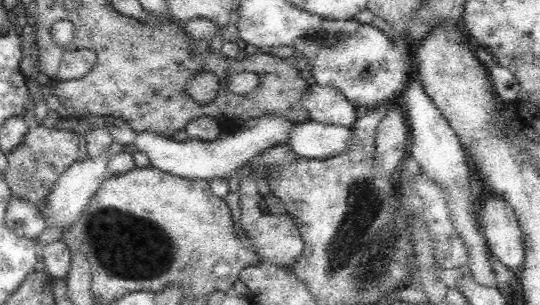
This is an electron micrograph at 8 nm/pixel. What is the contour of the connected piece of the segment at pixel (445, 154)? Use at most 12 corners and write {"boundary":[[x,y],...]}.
{"boundary":[[410,79],[399,101],[409,155],[445,192],[467,268],[497,287],[479,231],[466,150],[439,108]]}

